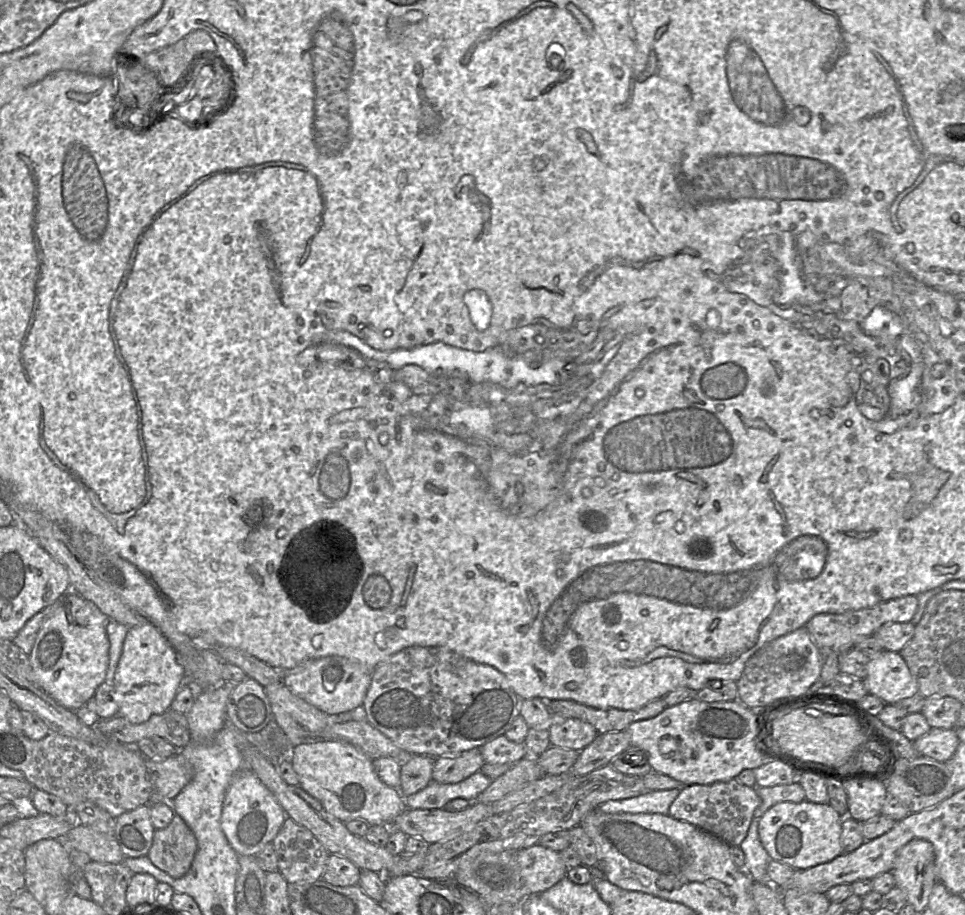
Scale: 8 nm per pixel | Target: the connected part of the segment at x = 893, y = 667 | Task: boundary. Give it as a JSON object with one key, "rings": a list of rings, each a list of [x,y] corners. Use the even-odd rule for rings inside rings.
{"rings":[[[882,650],[871,657],[863,680],[868,693],[895,704],[918,693],[917,681],[899,652]]]}

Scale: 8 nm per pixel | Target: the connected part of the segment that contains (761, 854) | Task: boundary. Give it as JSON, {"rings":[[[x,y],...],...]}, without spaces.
{"rings":[[[753,818],[748,833],[740,845],[740,849],[745,855],[744,871],[754,882],[769,883],[767,877],[767,867],[770,856],[764,849],[759,839],[758,825],[759,818]]]}

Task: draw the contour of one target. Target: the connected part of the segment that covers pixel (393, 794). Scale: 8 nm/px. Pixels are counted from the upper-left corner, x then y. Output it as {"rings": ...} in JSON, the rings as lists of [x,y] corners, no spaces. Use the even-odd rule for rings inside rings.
{"rings":[[[318,741],[298,744],[293,748],[291,763],[299,778],[298,785],[343,823],[361,819],[369,825],[386,825],[391,829],[393,820],[407,809],[399,790],[379,779],[373,759],[350,743]]]}

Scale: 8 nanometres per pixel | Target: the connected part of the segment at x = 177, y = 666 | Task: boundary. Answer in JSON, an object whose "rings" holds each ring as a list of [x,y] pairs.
{"rings":[[[151,622],[129,628],[117,665],[113,686],[119,706],[117,716],[134,724],[146,722],[153,715],[170,710],[178,691],[186,683],[183,666],[167,638]]]}

